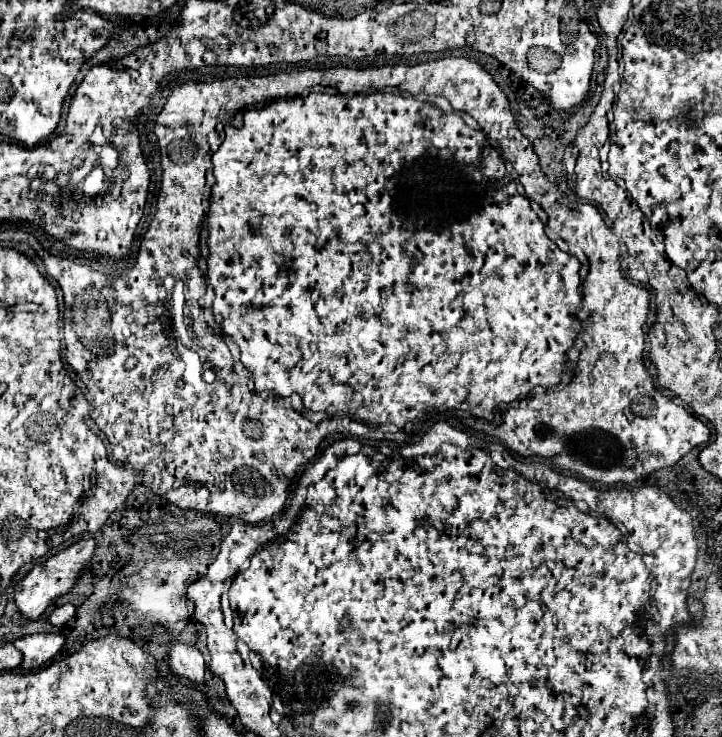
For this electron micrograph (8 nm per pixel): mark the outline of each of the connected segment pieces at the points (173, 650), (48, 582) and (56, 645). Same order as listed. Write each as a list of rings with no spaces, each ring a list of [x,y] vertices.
[[[174,642],[168,652],[168,668],[176,678],[186,678],[192,684],[204,684],[206,664],[202,652],[194,646]]]
[[[80,538],[80,540],[76,540],[74,544],[70,544],[68,548],[60,550],[58,554],[54,554],[54,556],[46,558],[44,562],[36,564],[24,578],[20,578],[18,584],[14,586],[14,602],[16,602],[18,610],[20,610],[20,614],[26,616],[28,620],[40,618],[40,614],[46,610],[46,606],[48,606],[54,598],[66,594],[66,592],[74,586],[74,582],[76,582],[76,578],[80,576],[82,568],[84,568],[86,562],[92,558],[94,548],[96,548],[96,542],[94,542],[92,538]]]
[[[60,632],[54,634],[32,634],[32,636],[24,636],[14,640],[14,646],[22,652],[22,668],[24,670],[36,670],[40,668],[44,662],[52,660],[52,656],[56,656],[60,652],[64,644],[64,636]]]

